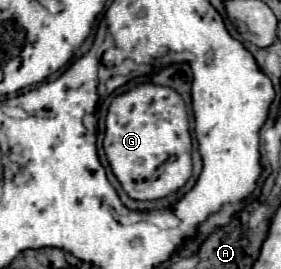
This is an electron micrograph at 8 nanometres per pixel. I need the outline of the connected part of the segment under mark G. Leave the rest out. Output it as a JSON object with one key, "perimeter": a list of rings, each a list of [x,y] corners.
{"perimeter":[[[143,83],[113,99],[107,113],[105,153],[129,197],[151,201],[165,197],[191,177],[191,135],[187,109],[171,87]]]}

